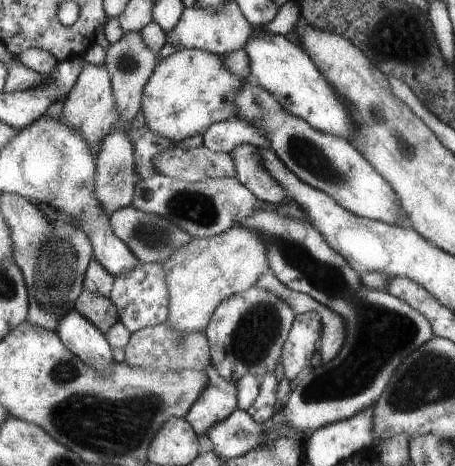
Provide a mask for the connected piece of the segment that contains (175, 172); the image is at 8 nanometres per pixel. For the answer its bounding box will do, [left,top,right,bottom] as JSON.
[155,145,237,182]

